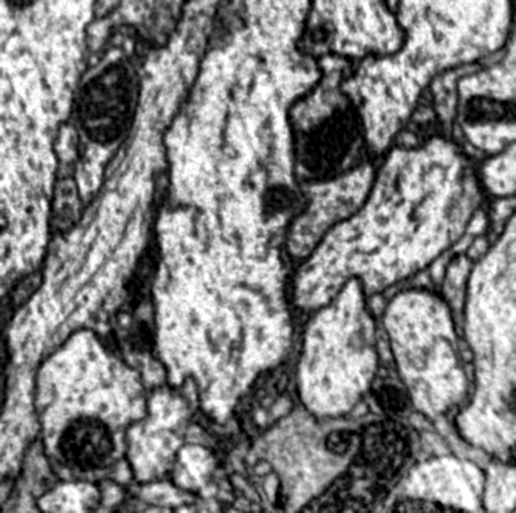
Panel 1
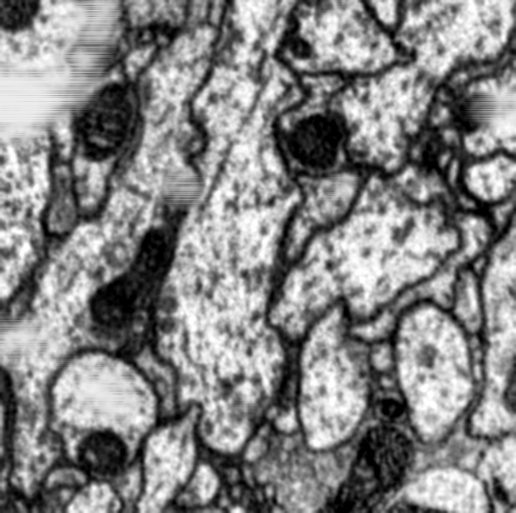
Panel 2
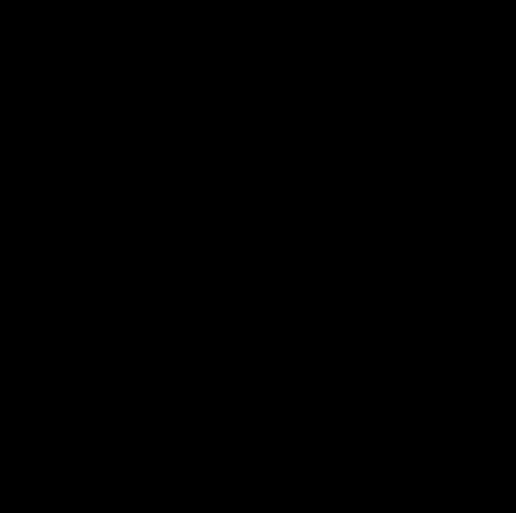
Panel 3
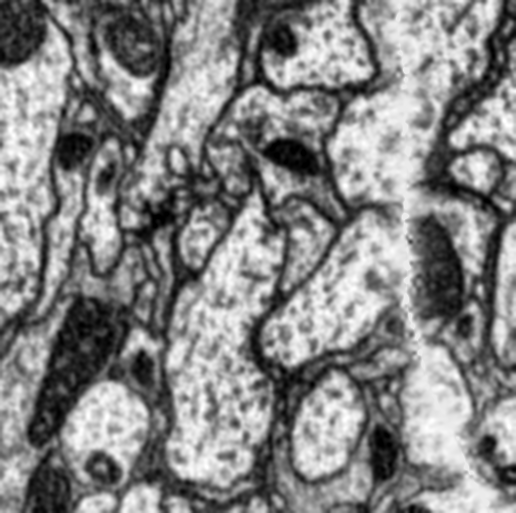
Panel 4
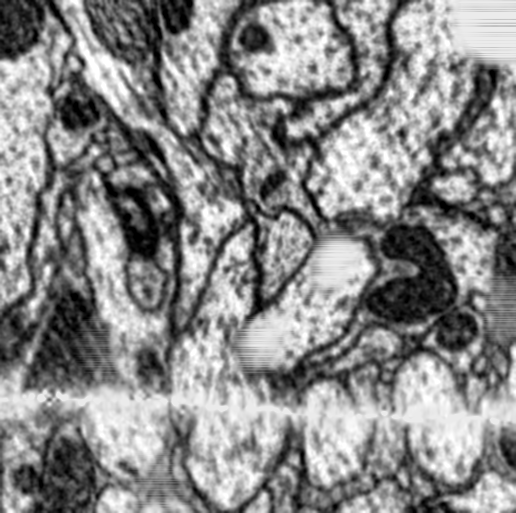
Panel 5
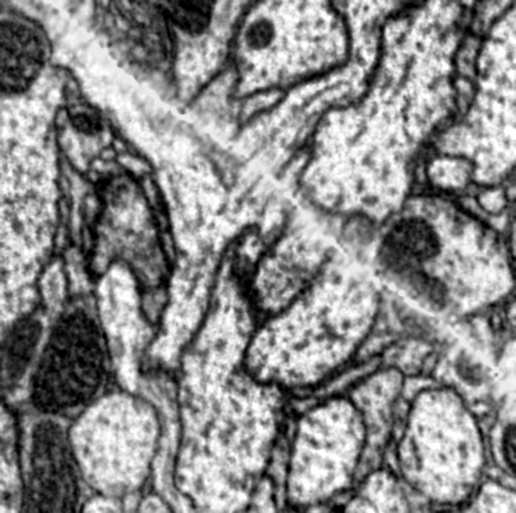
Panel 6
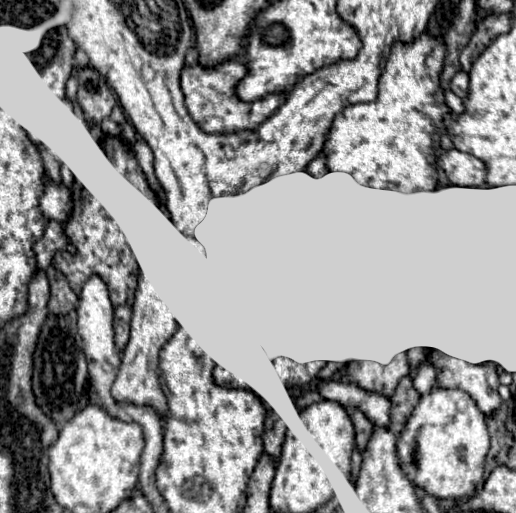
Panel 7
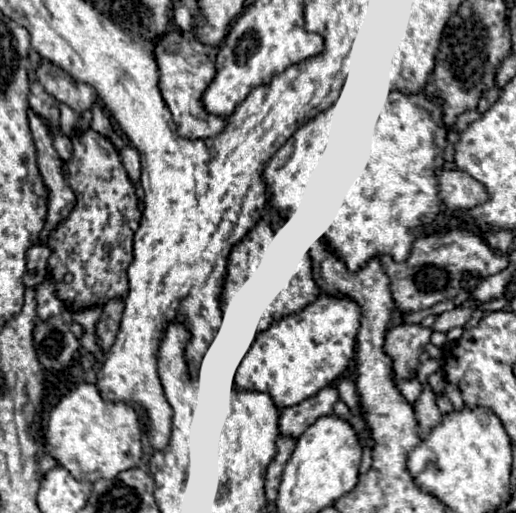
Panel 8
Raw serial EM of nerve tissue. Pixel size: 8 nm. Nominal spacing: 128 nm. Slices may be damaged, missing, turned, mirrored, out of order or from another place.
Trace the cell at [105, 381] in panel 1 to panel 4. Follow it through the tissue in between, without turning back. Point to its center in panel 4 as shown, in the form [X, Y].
[103, 436]

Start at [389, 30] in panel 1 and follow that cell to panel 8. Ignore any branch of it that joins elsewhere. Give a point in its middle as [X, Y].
[271, 36]

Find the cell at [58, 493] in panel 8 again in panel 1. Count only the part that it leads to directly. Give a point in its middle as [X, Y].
[69, 502]

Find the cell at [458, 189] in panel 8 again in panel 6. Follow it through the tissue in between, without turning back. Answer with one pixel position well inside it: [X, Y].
[447, 173]

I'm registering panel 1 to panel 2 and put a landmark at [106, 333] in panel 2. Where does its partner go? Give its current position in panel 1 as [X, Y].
[97, 335]

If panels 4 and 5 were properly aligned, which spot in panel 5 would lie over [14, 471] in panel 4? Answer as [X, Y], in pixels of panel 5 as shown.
[36, 452]

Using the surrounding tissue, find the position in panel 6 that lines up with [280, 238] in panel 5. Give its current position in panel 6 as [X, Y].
[295, 233]

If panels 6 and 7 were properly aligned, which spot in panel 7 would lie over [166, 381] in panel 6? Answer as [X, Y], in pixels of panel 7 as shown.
[145, 388]

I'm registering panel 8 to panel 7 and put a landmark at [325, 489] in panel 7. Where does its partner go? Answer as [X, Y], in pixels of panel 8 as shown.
[344, 477]

